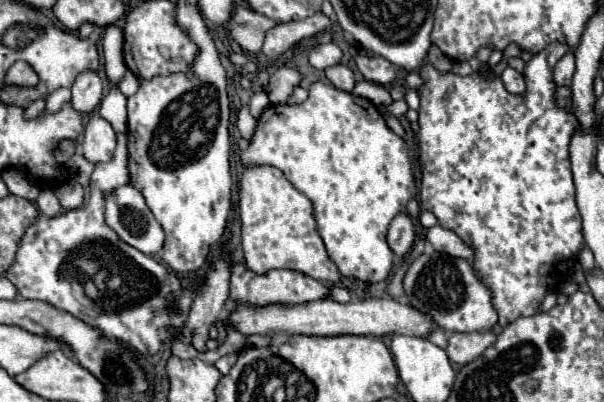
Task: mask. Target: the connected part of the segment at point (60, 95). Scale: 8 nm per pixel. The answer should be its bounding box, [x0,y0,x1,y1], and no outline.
[46,88,72,112]

